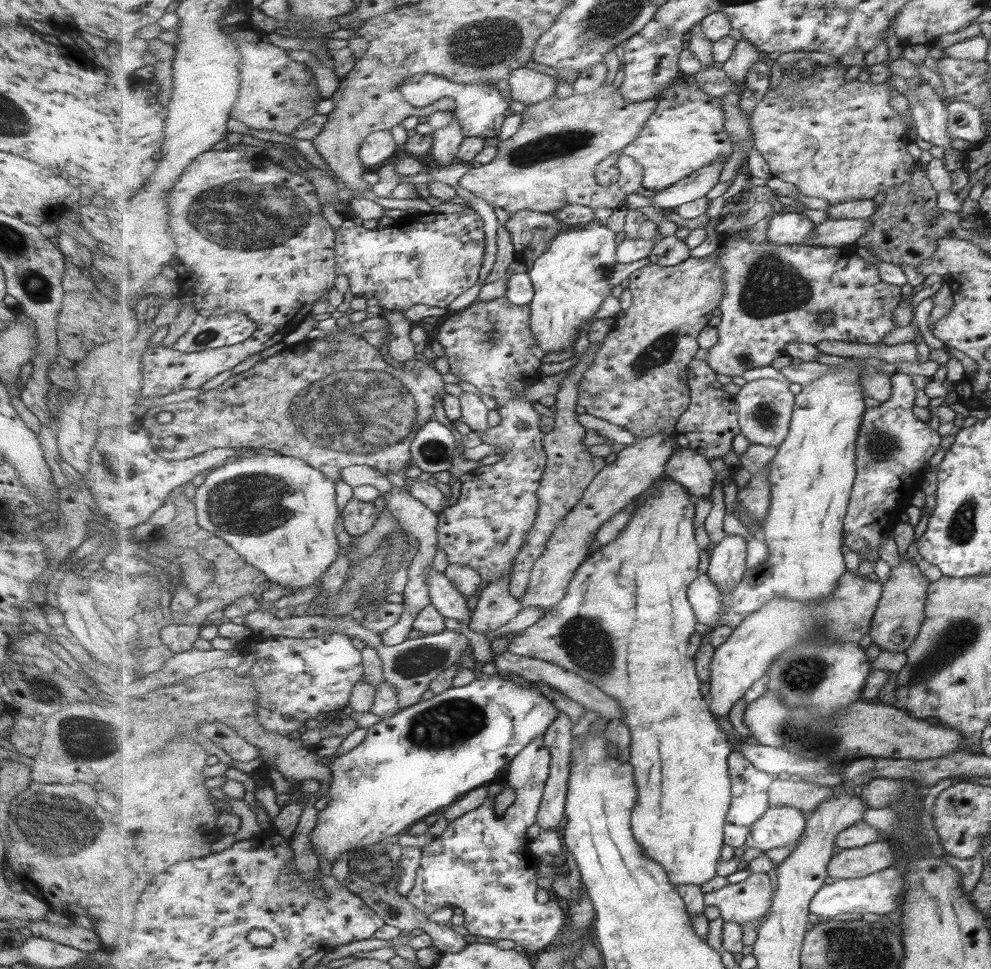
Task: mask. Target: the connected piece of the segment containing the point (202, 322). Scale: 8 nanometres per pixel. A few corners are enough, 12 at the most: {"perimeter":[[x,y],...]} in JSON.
{"perimeter":[[236,310],[199,315],[176,340],[181,353],[233,346],[258,324]]}

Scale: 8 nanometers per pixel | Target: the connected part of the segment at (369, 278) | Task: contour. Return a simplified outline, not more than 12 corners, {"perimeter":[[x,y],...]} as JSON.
{"perimeter":[[473,210],[345,220],[339,272],[384,312],[446,308],[485,262]]}

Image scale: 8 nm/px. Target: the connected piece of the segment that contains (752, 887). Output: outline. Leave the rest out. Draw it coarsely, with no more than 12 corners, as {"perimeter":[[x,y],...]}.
{"perimeter":[[766,873],[704,894],[724,922],[740,924],[743,942],[756,943],[772,907]]}

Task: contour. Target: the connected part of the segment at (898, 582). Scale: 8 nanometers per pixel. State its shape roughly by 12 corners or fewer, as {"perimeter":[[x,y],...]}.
{"perimeter":[[900,557],[869,632],[881,651],[906,652],[926,620],[931,582]]}

